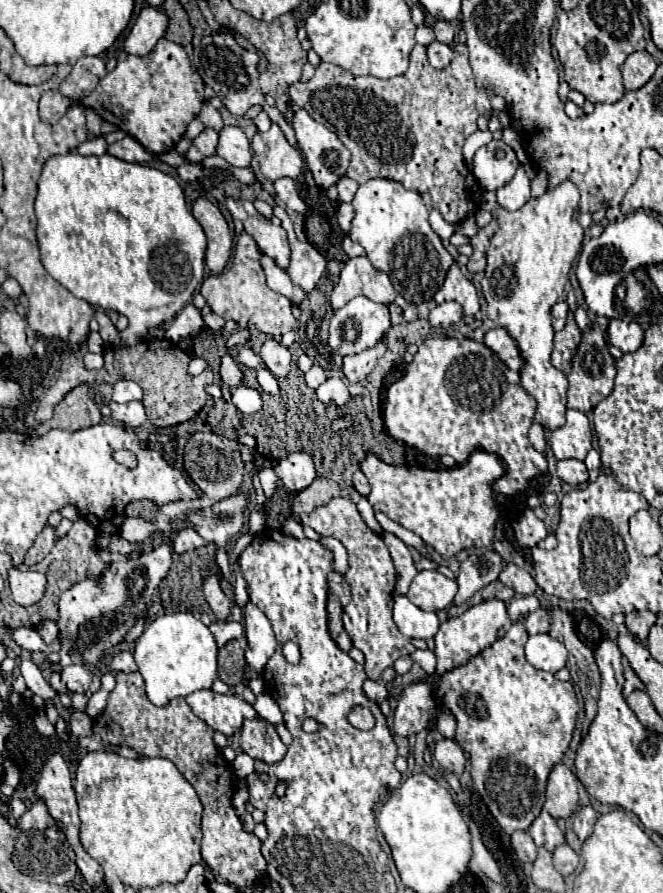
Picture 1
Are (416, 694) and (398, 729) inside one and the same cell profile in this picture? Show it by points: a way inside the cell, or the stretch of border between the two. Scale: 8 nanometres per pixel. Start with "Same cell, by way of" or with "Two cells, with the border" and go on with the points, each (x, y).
Same cell, by way of (397, 720)

